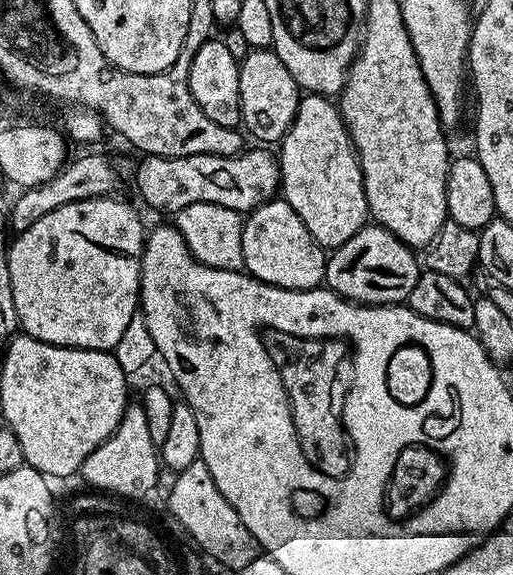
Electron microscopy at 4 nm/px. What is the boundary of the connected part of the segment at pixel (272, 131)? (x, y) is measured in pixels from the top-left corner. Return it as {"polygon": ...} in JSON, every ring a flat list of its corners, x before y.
{"polygon":[[271,48,251,50,245,59,239,61,239,81,242,127,259,139,256,141,267,146,278,145,291,123,295,121,301,99,299,83,293,78,293,74,289,74,289,70,285,70,285,62,281,62,279,55]]}

